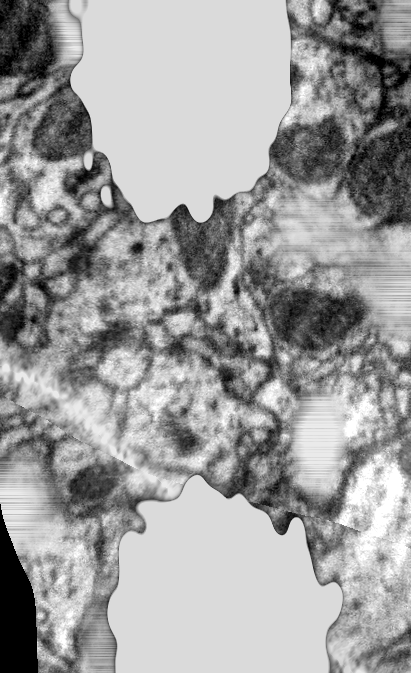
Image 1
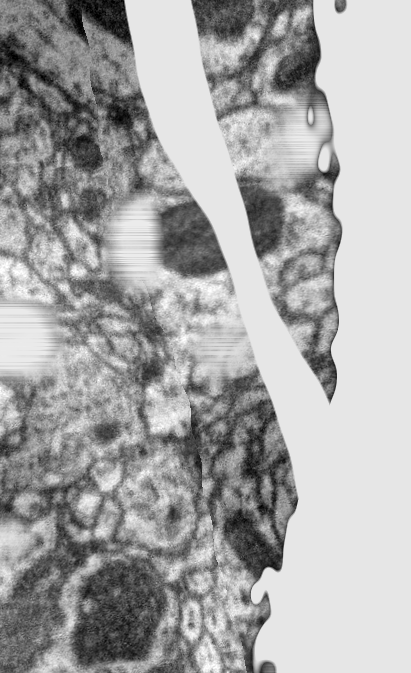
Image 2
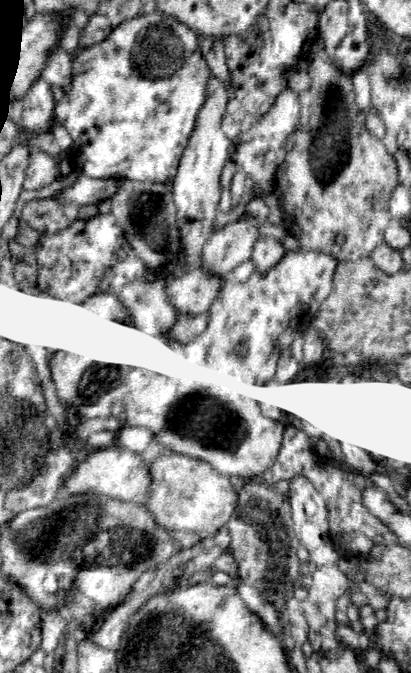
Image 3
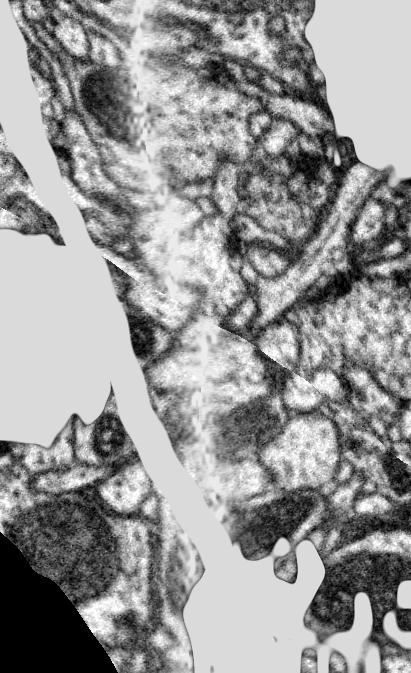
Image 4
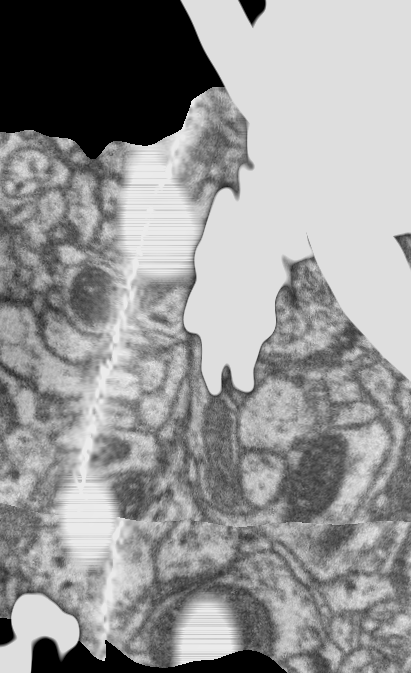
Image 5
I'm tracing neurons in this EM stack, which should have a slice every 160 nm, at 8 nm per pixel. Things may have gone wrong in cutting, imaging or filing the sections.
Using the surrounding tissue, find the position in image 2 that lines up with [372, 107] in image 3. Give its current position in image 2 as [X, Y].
[151, 582]

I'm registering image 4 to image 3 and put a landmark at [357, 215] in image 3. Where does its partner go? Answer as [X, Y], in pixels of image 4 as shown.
[207, 127]

